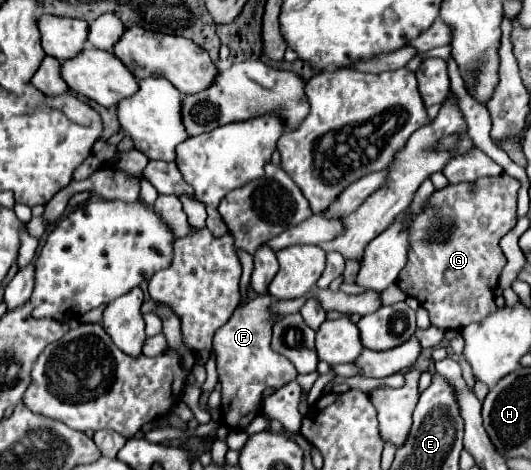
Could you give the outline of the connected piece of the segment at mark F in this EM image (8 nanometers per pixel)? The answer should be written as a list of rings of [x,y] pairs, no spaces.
[[[257,296],[245,304],[241,304],[229,322],[221,326],[215,336],[213,336],[213,350],[217,354],[217,372],[219,372],[219,382],[221,382],[221,392],[223,392],[223,424],[229,426],[231,430],[243,430],[261,410],[261,392],[267,386],[281,388],[287,382],[295,380],[297,370],[291,366],[287,358],[281,354],[275,354],[271,350],[271,326],[279,318],[271,318],[267,322],[267,306],[271,304],[271,298]]]

